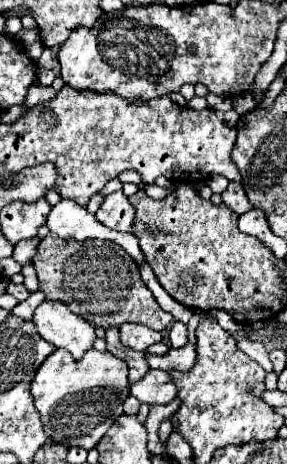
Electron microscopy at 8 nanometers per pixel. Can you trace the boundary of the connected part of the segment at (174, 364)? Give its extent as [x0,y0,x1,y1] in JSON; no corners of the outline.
[146,343,194,371]

